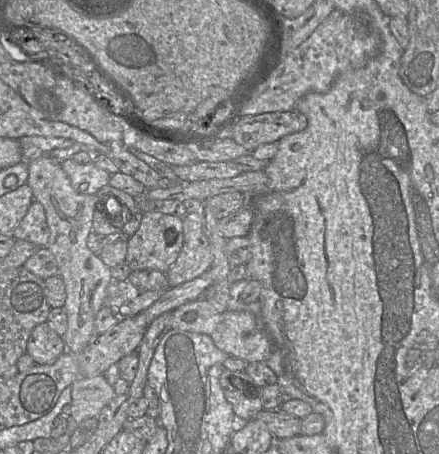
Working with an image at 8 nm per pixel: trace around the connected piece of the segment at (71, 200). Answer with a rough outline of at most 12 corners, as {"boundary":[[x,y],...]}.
{"boundary":[[30,160],[66,287],[66,350],[98,336],[113,280],[87,245],[104,197],[74,190],[61,162]]}

